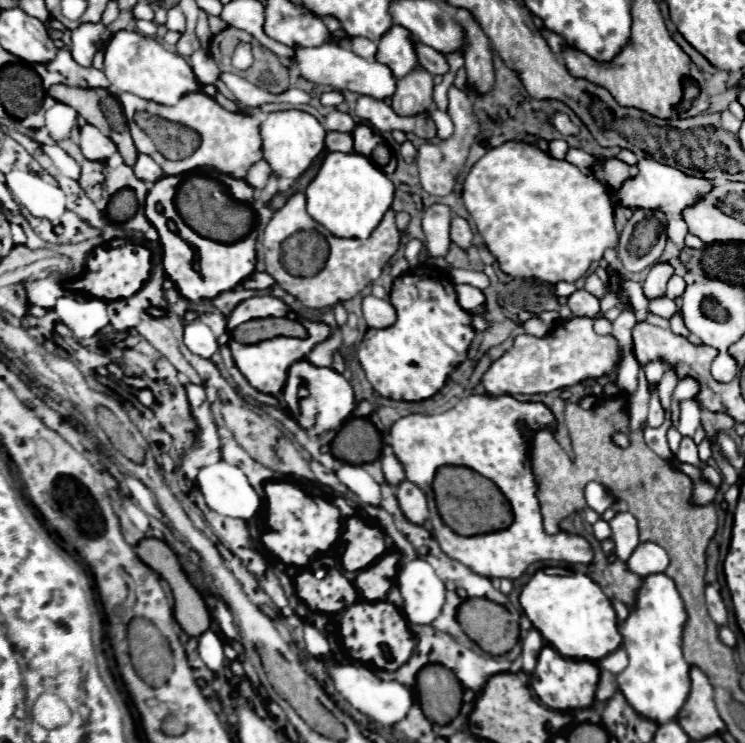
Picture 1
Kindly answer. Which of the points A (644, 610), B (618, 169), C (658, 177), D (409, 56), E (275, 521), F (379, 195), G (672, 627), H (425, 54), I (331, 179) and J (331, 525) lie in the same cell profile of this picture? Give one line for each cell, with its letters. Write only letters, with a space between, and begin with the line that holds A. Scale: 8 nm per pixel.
A G
B
C
D
E J
F I
H

